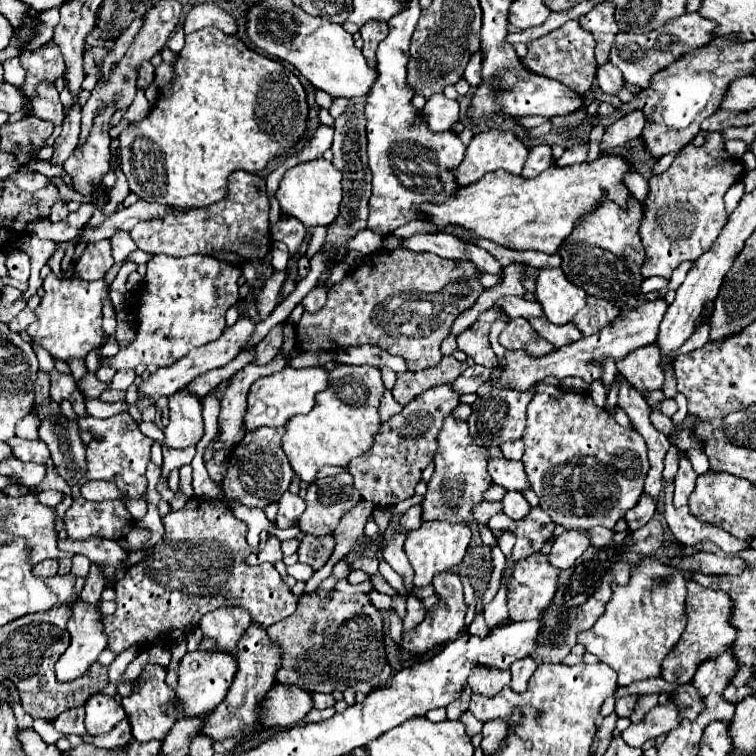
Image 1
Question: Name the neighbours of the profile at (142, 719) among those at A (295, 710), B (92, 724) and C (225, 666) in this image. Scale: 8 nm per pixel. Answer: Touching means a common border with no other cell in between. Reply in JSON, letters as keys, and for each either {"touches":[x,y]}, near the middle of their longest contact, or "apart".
{"A":"apart","B":{"touches":[123,709]},"C":{"touches":[174,696]}}

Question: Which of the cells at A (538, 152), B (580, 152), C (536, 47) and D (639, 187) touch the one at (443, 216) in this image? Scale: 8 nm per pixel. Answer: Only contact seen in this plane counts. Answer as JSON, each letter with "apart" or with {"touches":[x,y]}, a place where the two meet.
{"A":{"touches":[536,176]},"B":{"touches":[569,165]},"C":"apart","D":{"touches":[625,182]}}

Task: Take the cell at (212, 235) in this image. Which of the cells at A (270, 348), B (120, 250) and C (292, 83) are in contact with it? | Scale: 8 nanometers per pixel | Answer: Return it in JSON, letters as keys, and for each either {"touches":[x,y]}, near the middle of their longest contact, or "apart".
{"A":"apart","B":{"touches":[133,240]},"C":{"touches":[226,191]}}

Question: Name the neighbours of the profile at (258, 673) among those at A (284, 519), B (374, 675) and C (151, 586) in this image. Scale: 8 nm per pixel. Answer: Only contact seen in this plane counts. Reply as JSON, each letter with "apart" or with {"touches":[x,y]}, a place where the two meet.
{"A":"apart","B":{"touches":[280,652]},"C":{"touches":[259,623]}}

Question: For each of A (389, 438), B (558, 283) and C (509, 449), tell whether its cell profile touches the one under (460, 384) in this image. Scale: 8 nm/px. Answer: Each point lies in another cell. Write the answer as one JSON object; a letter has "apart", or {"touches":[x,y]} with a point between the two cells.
{"A":{"touches":[454,390]},"B":"apart","C":"apart"}

